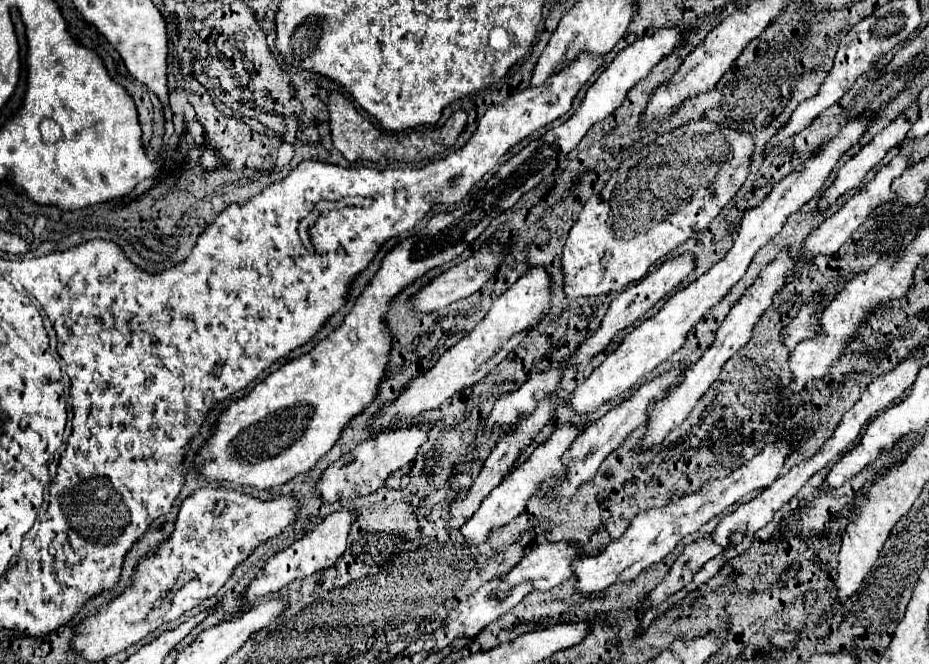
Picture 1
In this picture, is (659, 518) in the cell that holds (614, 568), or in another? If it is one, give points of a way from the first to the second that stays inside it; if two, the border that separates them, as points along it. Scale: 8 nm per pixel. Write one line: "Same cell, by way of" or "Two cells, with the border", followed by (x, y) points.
Same cell, by way of (618, 568)

